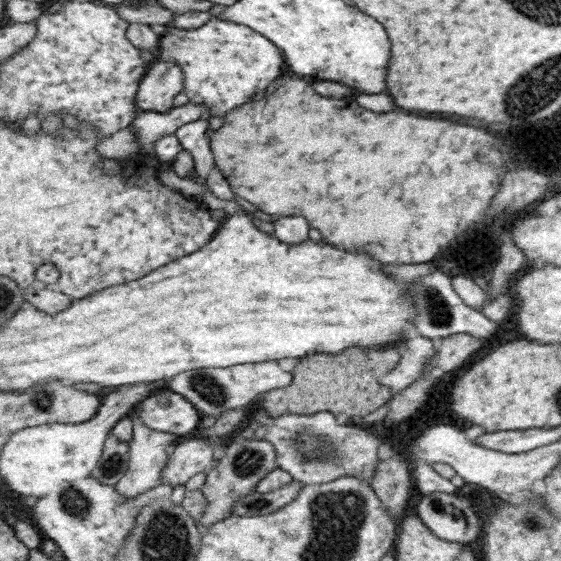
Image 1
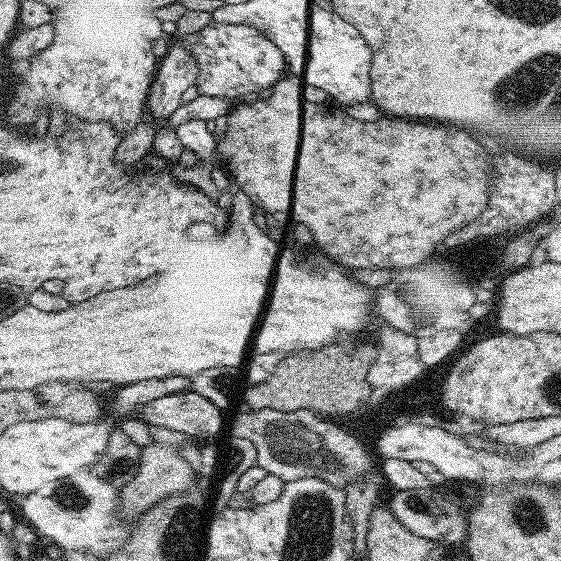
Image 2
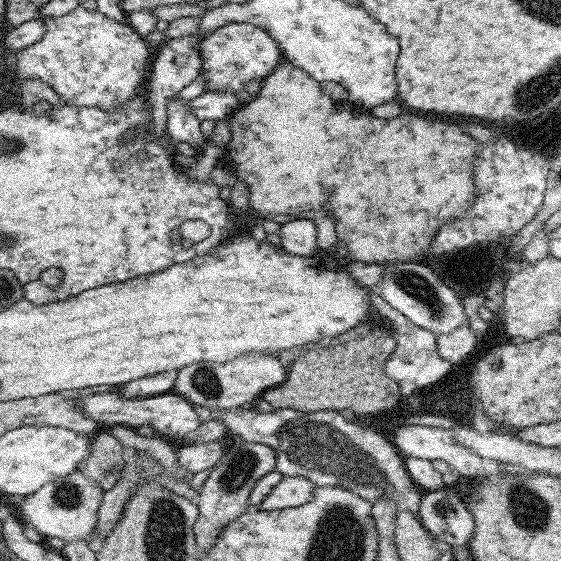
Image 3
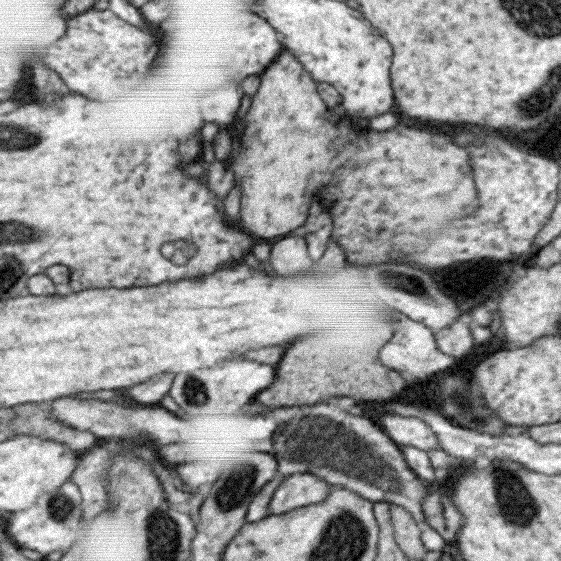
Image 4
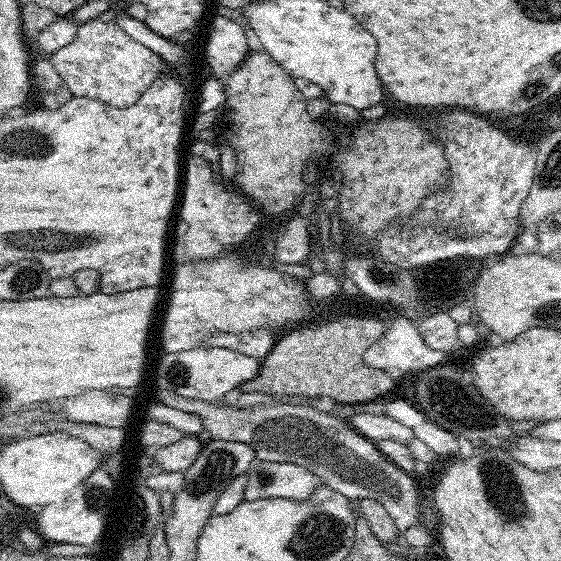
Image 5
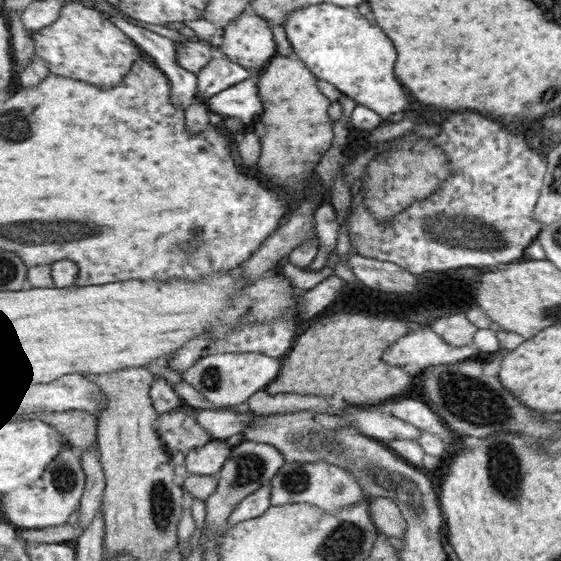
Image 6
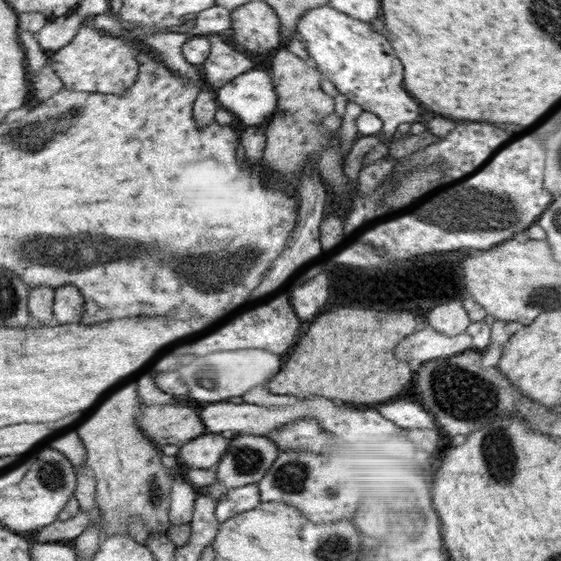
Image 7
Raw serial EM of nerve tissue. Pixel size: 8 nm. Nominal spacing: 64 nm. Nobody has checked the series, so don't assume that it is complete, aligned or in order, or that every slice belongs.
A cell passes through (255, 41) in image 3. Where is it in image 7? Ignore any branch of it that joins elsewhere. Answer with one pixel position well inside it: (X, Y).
(256, 27)

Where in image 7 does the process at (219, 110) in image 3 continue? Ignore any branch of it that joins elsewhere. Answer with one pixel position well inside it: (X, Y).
(254, 99)

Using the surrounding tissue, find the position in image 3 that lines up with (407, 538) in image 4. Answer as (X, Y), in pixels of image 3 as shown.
(407, 543)

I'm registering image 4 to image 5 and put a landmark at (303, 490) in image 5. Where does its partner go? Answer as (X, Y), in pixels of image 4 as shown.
(328, 498)

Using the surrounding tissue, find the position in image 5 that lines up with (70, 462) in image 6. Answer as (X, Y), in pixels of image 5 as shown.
(99, 476)

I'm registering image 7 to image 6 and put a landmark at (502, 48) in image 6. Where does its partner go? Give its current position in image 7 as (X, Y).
(511, 75)

